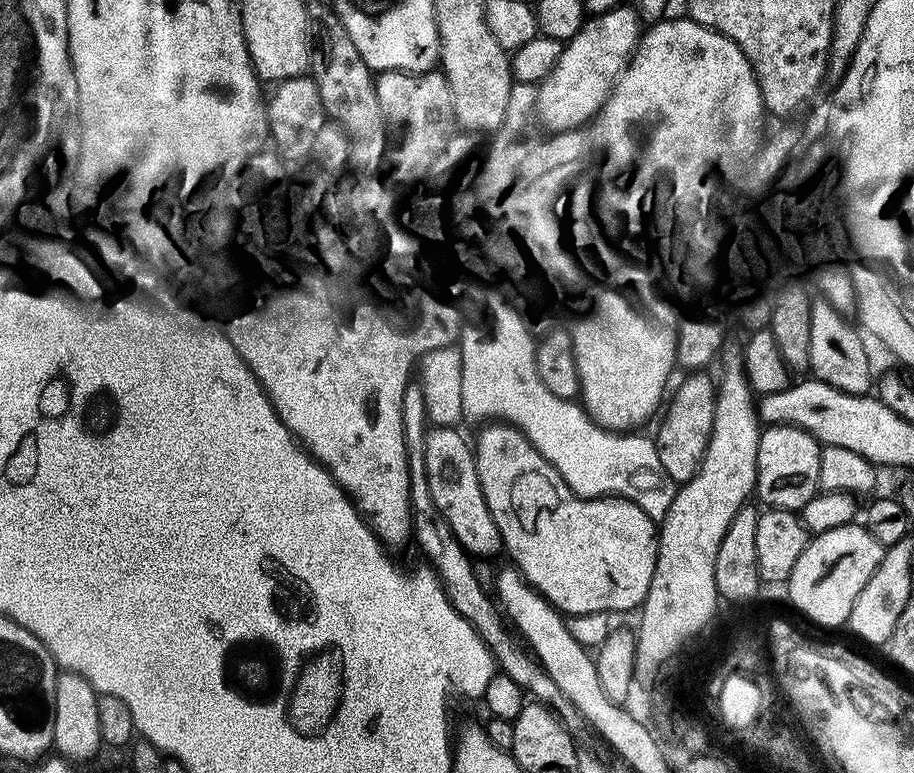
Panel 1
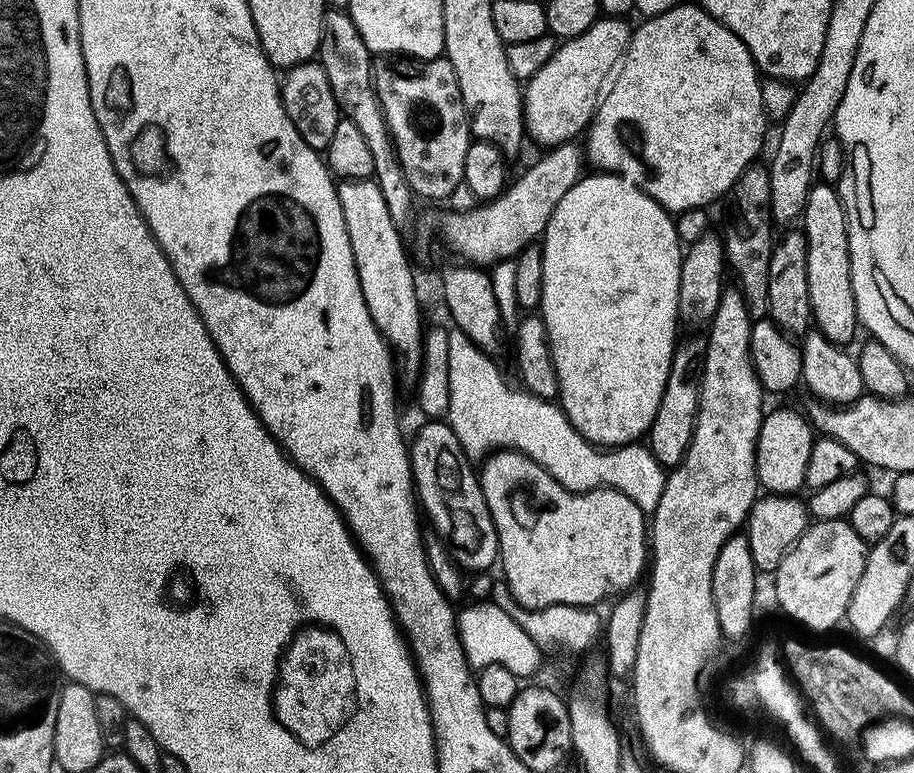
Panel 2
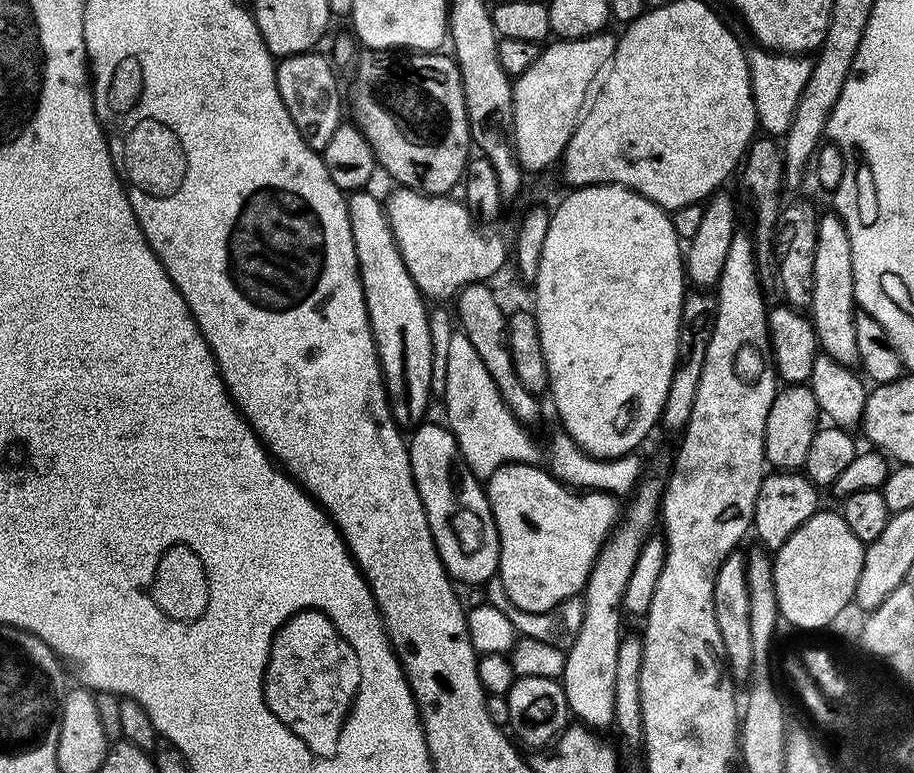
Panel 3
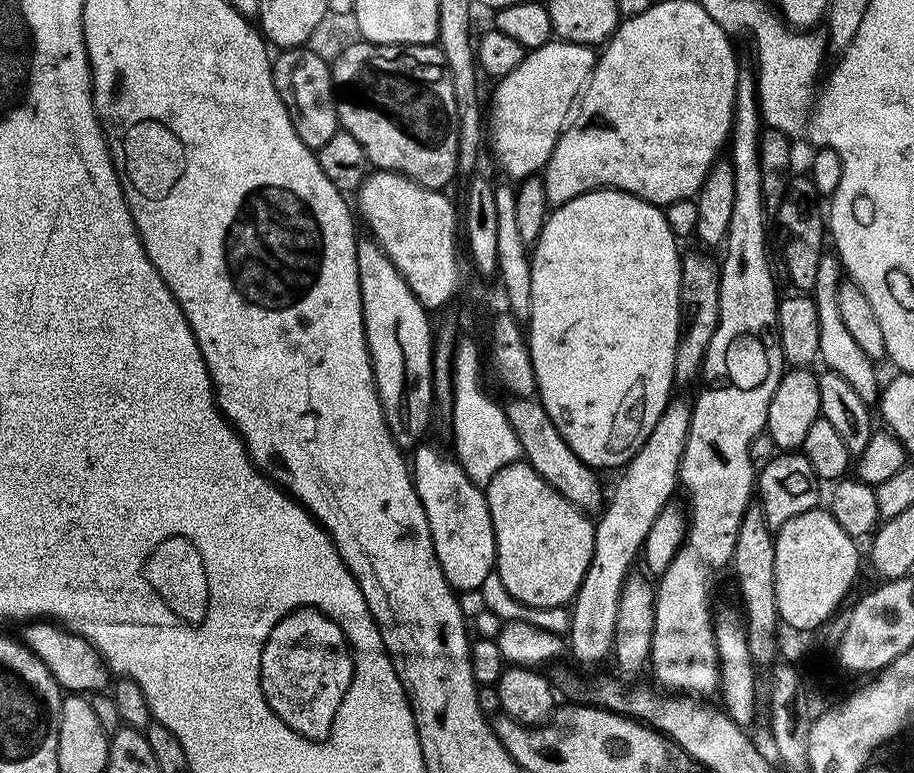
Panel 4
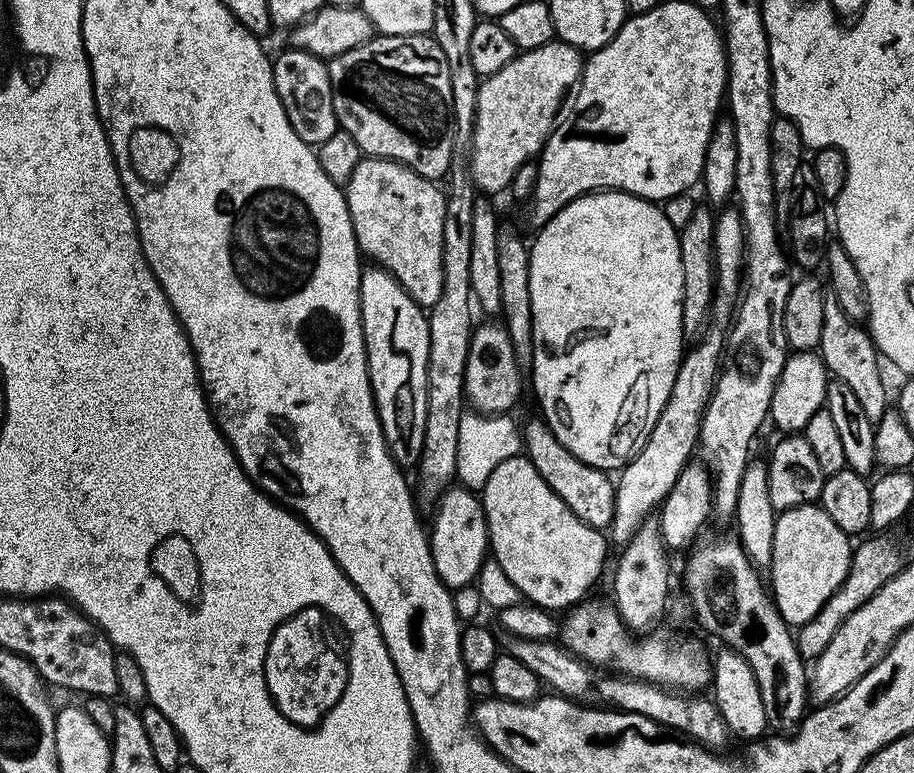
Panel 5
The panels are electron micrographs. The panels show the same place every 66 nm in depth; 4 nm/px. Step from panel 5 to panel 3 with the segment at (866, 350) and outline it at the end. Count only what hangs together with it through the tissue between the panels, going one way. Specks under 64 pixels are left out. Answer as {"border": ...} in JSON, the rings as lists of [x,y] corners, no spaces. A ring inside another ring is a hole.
{"border":[[[835,214],[821,215],[816,222],[816,233],[818,234],[818,246],[814,250],[814,294],[812,295],[810,309],[810,319],[812,328],[816,332],[816,342],[819,351],[823,355],[834,358],[834,362],[856,366],[860,363],[858,358],[858,337],[854,334],[854,322],[856,321],[855,315],[858,311],[858,305],[854,294],[854,262],[850,250],[850,234],[846,234],[846,226]]]}

